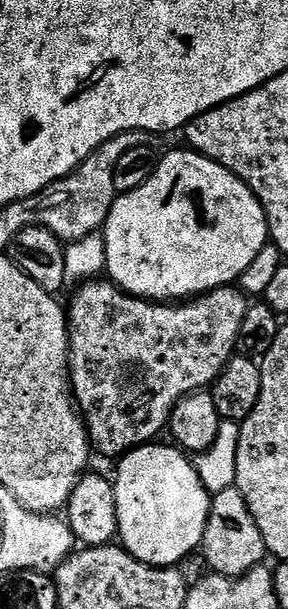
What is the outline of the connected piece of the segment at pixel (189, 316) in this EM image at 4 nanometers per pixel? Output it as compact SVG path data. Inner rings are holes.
M87 283L82 286L83 289L71 301L71 309L66 310L66 316L70 326L70 364L69 378L70 388L73 390L74 400L77 402L78 412L81 414L83 421L90 437L90 440L103 453L115 453L122 455L129 449L135 448L136 445L145 445L156 440L155 437L159 432L168 428L168 421L171 418L171 410L183 397L193 393L206 390L223 372L228 361L233 356L231 348L237 345L239 341L239 328L243 326L243 320L249 308L249 301L238 288L224 287L222 289L212 289L211 292L202 295L192 296L182 303L156 303L151 299L134 296L130 293L120 291L114 284L95 285L99 283Z

